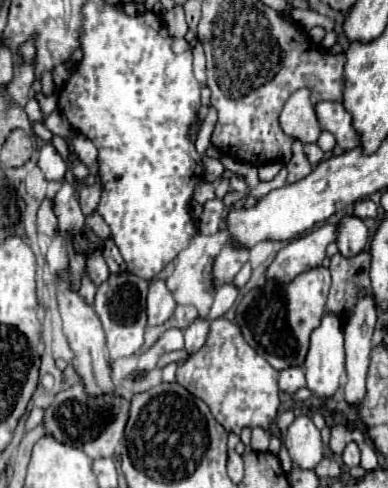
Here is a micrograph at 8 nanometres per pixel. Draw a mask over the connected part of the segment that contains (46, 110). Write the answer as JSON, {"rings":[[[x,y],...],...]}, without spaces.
{"rings":[[[38,91],[34,97],[36,97],[36,101],[40,103],[40,109],[42,109],[44,115],[50,115],[50,113],[56,109],[56,93],[44,95],[42,91]]]}

